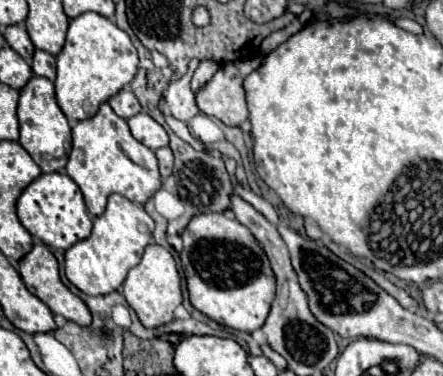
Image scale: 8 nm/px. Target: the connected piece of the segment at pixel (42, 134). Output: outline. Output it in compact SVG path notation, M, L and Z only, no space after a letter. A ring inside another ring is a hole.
M32 76L32 80L20 90L18 102L18 118L20 118L20 144L32 156L32 160L40 166L44 174L64 170L70 150L72 150L72 132L70 124L56 104L54 84L44 80L42 76Z

